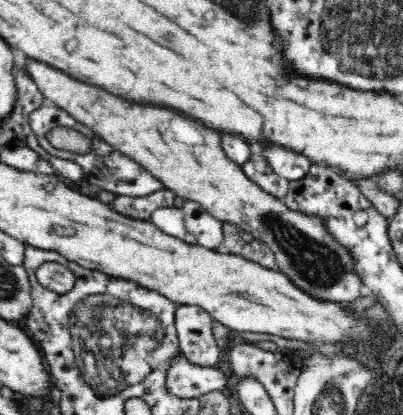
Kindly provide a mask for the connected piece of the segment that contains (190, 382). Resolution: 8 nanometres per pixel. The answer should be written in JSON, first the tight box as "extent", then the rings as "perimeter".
{"extent":[166,353,226,399],"perimeter":[[[177,353],[167,371],[166,389],[168,393],[182,399],[198,399],[226,386],[226,376],[214,367],[194,365]]]}

